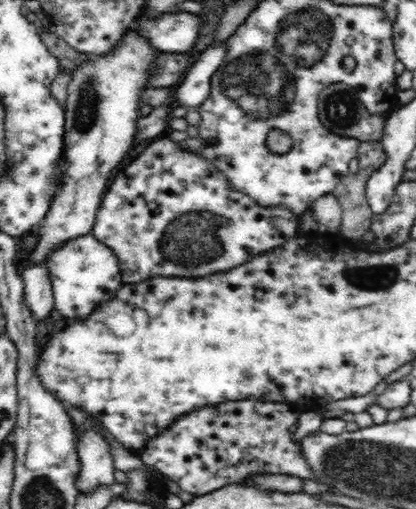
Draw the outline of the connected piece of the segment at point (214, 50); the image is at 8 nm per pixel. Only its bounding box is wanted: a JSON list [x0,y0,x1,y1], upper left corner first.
[175,42,226,108]

